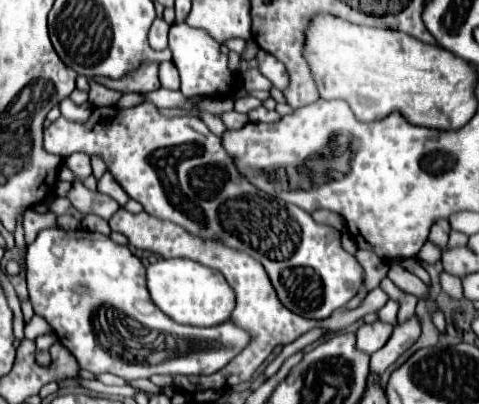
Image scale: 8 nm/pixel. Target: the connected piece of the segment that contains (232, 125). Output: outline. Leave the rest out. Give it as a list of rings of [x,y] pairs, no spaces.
[[[226,111],[226,113],[220,115],[220,119],[222,119],[222,123],[226,125],[226,129],[240,129],[240,127],[244,127],[246,121],[248,121],[246,115],[240,115],[240,113],[236,113],[236,111]]]

